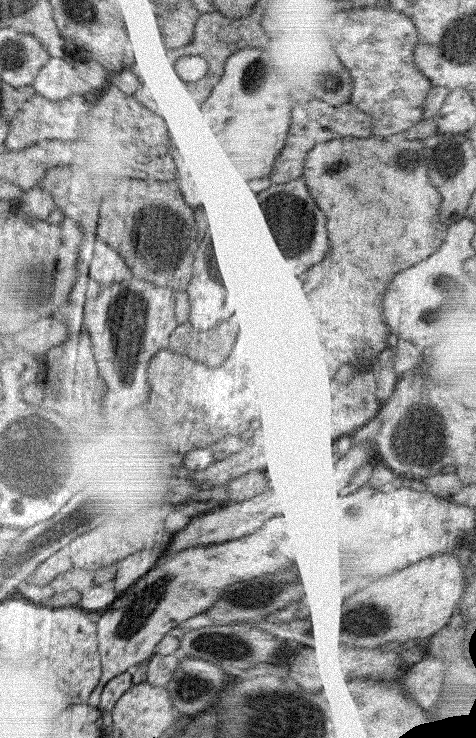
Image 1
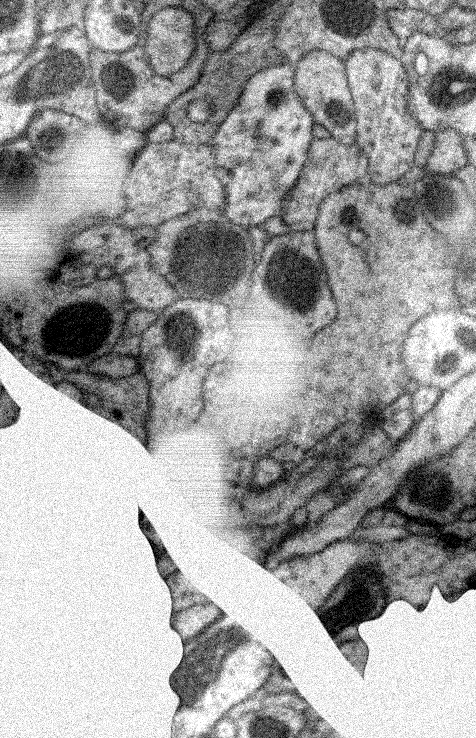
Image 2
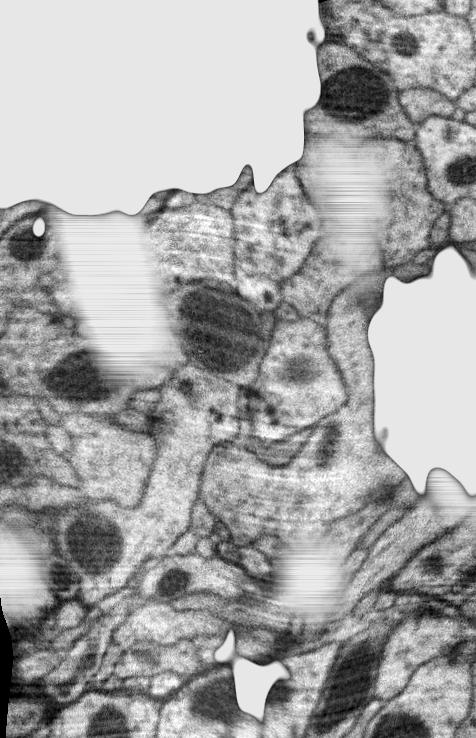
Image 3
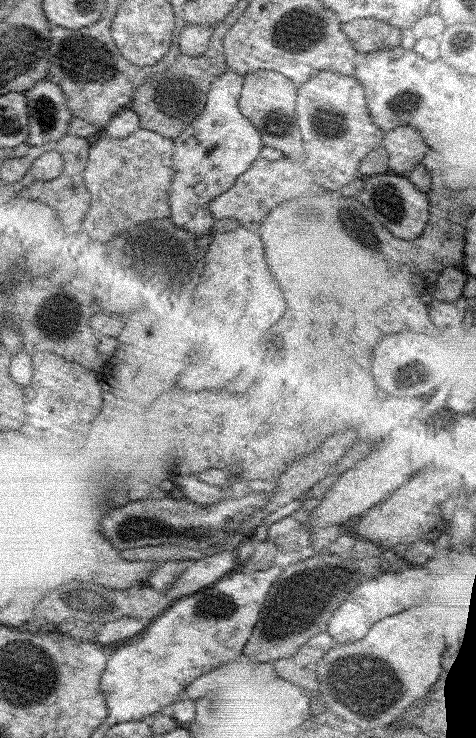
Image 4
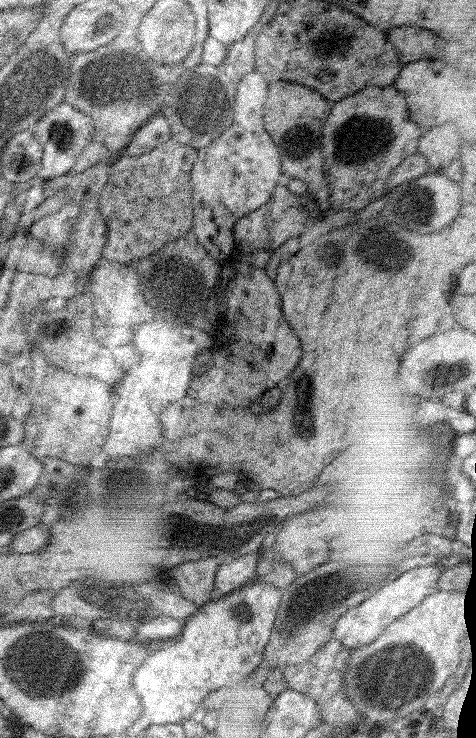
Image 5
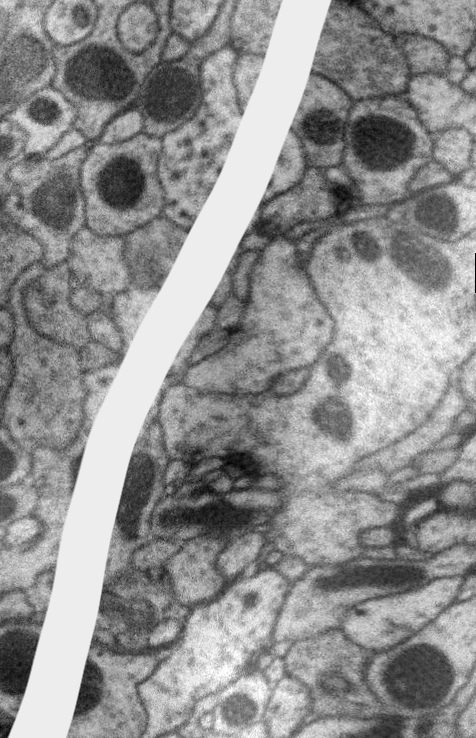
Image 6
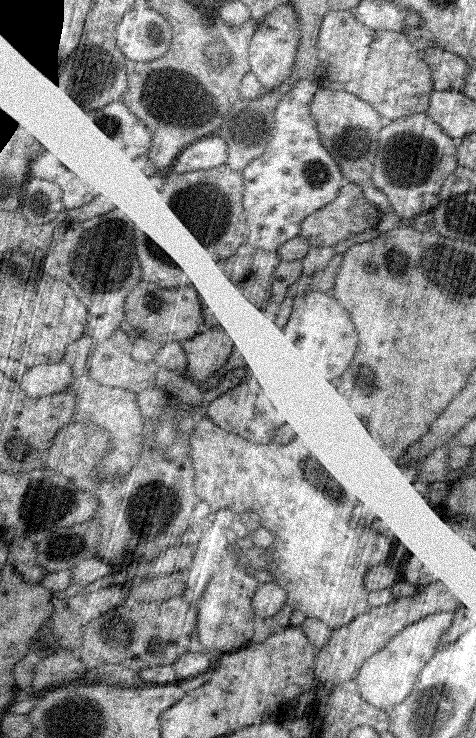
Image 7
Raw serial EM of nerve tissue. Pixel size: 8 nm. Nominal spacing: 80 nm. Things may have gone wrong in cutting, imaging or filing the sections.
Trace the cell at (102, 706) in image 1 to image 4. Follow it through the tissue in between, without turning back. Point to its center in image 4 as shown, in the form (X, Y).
(136, 733)

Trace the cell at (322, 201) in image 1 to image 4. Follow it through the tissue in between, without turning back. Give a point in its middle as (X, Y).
(317, 364)

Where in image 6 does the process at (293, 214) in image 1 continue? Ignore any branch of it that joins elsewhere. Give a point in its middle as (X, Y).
(286, 323)

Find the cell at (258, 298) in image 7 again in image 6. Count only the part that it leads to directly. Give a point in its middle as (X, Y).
(155, 254)

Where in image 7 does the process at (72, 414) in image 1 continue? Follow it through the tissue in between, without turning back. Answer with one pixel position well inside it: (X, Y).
(114, 409)

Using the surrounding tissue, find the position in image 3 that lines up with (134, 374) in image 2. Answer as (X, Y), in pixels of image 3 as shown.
(147, 433)

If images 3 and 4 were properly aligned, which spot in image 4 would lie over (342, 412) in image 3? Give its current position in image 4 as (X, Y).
(285, 324)

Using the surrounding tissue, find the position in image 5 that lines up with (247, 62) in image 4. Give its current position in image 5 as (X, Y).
(273, 74)

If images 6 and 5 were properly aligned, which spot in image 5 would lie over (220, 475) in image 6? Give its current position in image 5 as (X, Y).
(223, 494)

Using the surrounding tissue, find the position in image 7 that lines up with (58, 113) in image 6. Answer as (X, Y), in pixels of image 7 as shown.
(133, 135)

